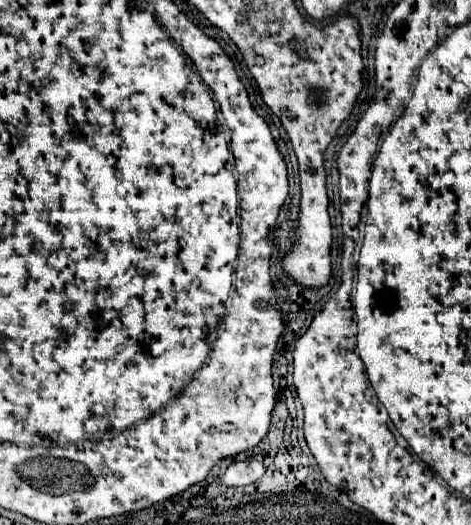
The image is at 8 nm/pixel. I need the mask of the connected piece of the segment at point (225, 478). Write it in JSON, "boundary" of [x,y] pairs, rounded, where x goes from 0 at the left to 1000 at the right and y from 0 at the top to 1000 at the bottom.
{"boundary":[[[524,876],[524,880],[495,880],[486,891],[465,907],[465,914],[478,926],[524,926],[541,914],[550,914],[563,903],[563,888],[546,876]]]}

